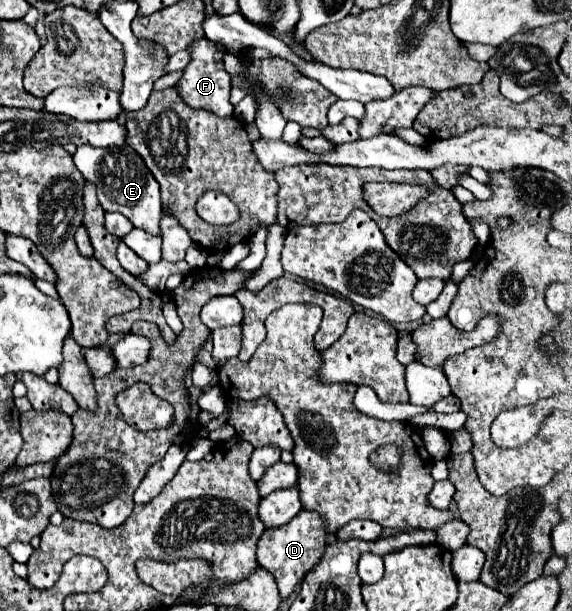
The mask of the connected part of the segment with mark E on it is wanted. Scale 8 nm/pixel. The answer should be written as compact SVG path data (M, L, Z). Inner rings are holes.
M80 145L74 153L74 163L78 171L84 175L86 181L92 181L98 189L98 201L104 207L104 211L120 211L126 215L134 227L144 229L152 235L160 233L160 213L162 213L162 201L160 201L160 185L140 159L136 151L130 145L122 147L92 147L92 145Z

